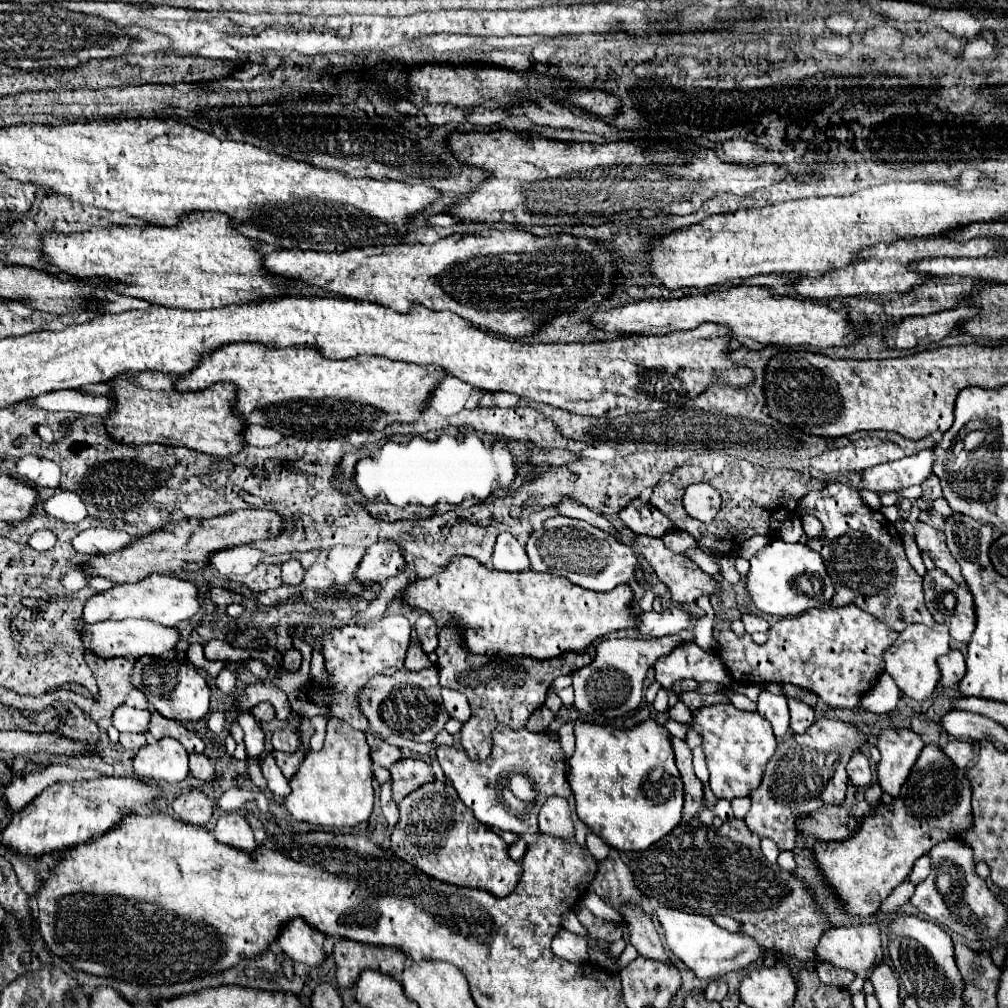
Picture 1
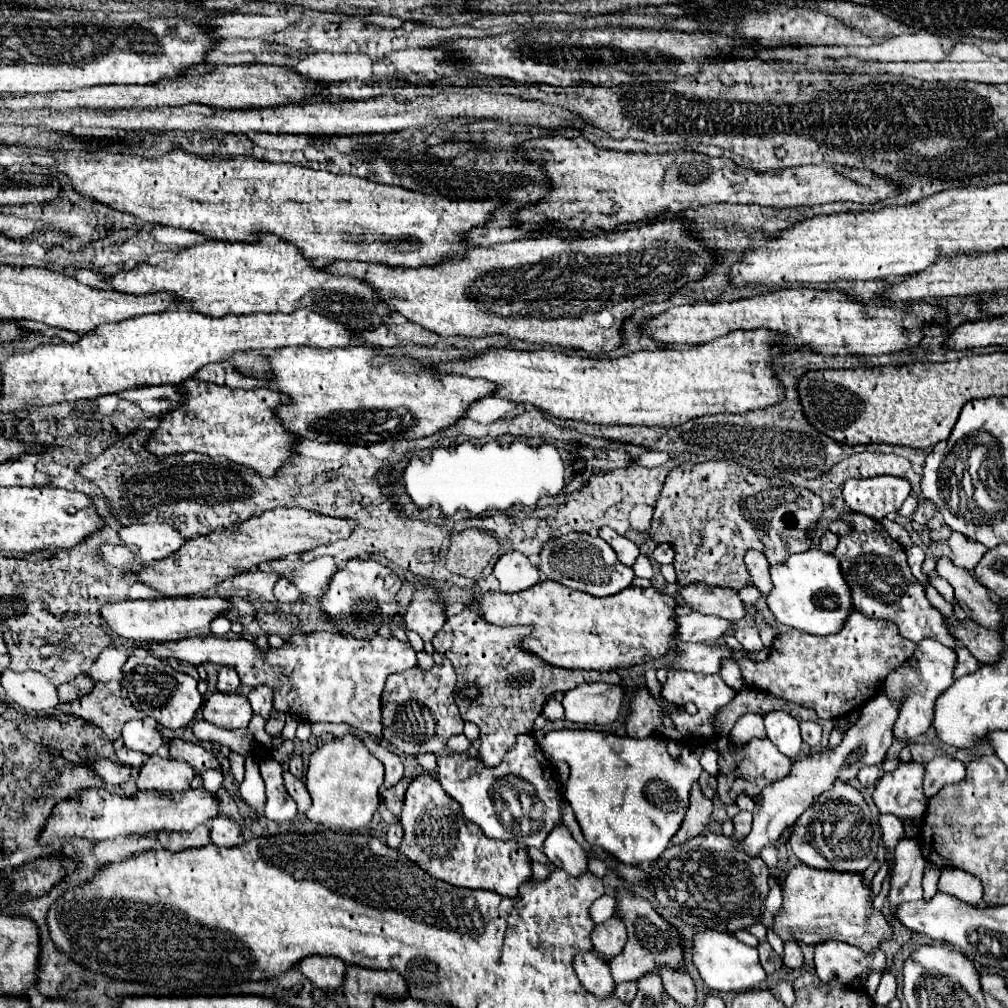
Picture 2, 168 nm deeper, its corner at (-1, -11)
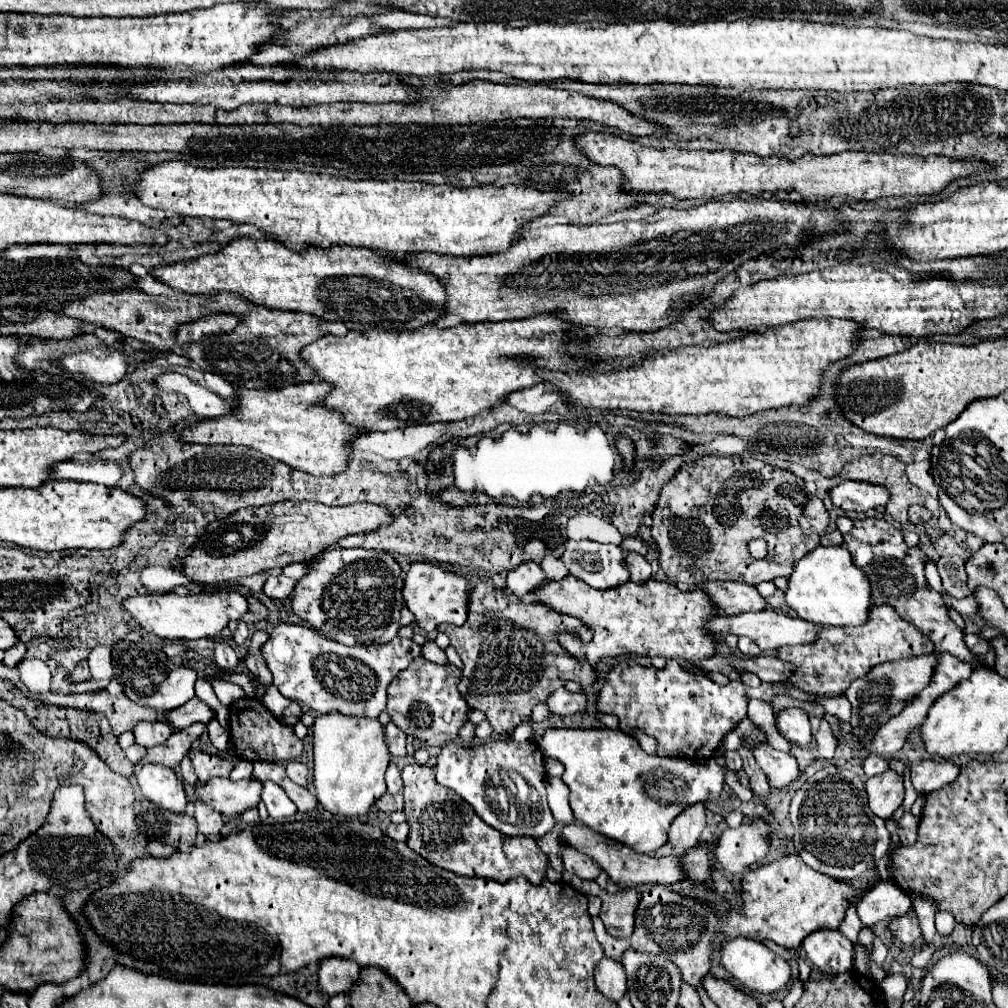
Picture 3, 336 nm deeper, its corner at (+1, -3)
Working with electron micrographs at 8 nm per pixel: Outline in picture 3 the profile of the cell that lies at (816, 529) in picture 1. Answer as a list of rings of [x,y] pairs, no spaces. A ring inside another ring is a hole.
[[[831,528],[821,536],[823,546],[839,546],[841,542],[843,542],[843,536],[841,536],[841,532],[837,528]]]

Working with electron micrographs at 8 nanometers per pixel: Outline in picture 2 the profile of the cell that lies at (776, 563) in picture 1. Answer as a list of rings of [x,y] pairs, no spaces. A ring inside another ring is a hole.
[[[811,548],[801,554],[793,554],[787,562],[771,566],[773,592],[767,596],[767,604],[777,622],[809,634],[835,634],[851,614],[853,600],[851,588],[841,574],[839,560],[833,554],[825,554]]]

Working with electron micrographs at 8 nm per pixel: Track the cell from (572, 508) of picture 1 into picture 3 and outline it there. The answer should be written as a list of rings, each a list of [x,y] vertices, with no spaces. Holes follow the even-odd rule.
[[[627,552],[625,554],[625,562],[627,562],[627,568],[631,572],[631,580],[645,582],[645,580],[651,578],[651,566],[649,566],[649,562],[641,554]]]

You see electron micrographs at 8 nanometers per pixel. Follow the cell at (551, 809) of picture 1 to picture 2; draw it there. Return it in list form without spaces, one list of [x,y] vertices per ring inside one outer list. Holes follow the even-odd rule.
[[[557,824],[553,832],[547,836],[543,844],[543,852],[547,854],[549,862],[555,868],[561,868],[571,876],[581,876],[581,872],[587,870],[587,862],[589,862],[587,852],[581,848],[581,844],[573,840],[571,832],[563,824]]]

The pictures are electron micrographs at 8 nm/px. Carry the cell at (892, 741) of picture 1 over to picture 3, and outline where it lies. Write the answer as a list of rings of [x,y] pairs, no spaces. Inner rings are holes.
[[[887,770],[875,778],[869,778],[865,782],[865,788],[869,794],[869,808],[883,820],[889,820],[893,816],[905,796],[903,776],[895,770]]]

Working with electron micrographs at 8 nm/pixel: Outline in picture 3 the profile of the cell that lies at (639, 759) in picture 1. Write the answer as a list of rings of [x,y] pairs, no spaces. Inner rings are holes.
[[[547,728],[537,742],[545,756],[553,756],[565,764],[563,782],[571,788],[571,808],[575,818],[585,826],[593,828],[603,836],[611,836],[621,844],[627,844],[639,854],[653,854],[667,842],[667,832],[671,822],[691,804],[697,802],[717,802],[721,788],[725,784],[727,768],[719,766],[715,758],[709,760],[687,760],[687,758],[661,758],[643,752],[639,742],[621,732],[609,728]]]

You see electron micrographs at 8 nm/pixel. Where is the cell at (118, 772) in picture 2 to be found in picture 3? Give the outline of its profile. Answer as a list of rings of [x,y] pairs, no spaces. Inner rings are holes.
[[[191,724],[183,730],[175,730],[167,742],[147,748],[147,754],[135,764],[135,766],[143,766],[147,762],[161,762],[165,766],[177,768],[179,762],[183,760],[183,756],[187,754],[187,750],[193,746],[193,742],[205,732],[205,724]]]

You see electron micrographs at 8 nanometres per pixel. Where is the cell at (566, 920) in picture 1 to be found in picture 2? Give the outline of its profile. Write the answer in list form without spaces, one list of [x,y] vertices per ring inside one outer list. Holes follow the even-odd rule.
[[[621,982],[615,988],[615,996],[619,1000],[625,1000],[625,1002],[631,1002],[633,996],[635,996],[635,992],[637,992],[637,984],[635,982]]]

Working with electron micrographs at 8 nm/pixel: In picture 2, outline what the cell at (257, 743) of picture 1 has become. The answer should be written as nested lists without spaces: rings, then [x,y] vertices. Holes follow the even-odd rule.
[[[275,710],[275,712],[271,712],[269,722],[265,724],[265,730],[267,730],[267,734],[269,734],[269,736],[277,736],[277,734],[281,734],[283,724],[285,724],[285,714]]]

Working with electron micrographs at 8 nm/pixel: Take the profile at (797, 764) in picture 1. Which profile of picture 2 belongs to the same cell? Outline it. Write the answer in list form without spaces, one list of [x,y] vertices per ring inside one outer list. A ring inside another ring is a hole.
[[[881,688],[881,694],[873,696],[873,700],[865,702],[859,720],[845,732],[841,744],[835,750],[821,750],[817,754],[811,754],[807,758],[801,758],[793,764],[791,774],[771,786],[767,786],[757,798],[755,798],[755,810],[753,810],[753,824],[751,832],[741,842],[741,850],[747,856],[759,856],[761,850],[767,844],[775,844],[781,836],[781,832],[791,826],[809,806],[813,806],[815,798],[829,790],[837,778],[849,780],[855,778],[859,768],[881,764],[891,742],[893,742],[893,724],[897,720],[897,704],[885,696],[885,688]]]

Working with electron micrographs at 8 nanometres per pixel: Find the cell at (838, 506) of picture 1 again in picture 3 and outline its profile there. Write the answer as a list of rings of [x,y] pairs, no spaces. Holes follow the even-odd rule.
[[[883,518],[855,520],[853,530],[843,534],[843,546],[851,552],[853,562],[867,574],[871,586],[871,602],[875,602],[881,594],[881,604],[893,606],[905,622],[913,624],[923,636],[927,636],[935,644],[935,652],[949,652],[965,662],[975,660],[975,656],[971,656],[963,644],[963,630],[955,626],[947,616],[947,606],[941,594],[931,588],[927,590],[923,576],[923,552],[919,548],[909,548],[903,542],[899,528]]]

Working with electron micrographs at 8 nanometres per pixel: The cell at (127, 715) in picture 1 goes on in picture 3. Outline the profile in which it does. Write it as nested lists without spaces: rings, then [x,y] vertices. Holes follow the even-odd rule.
[[[163,720],[157,722],[137,722],[133,726],[133,736],[135,736],[135,744],[139,746],[157,746],[163,744],[169,734],[171,734],[171,726]]]

